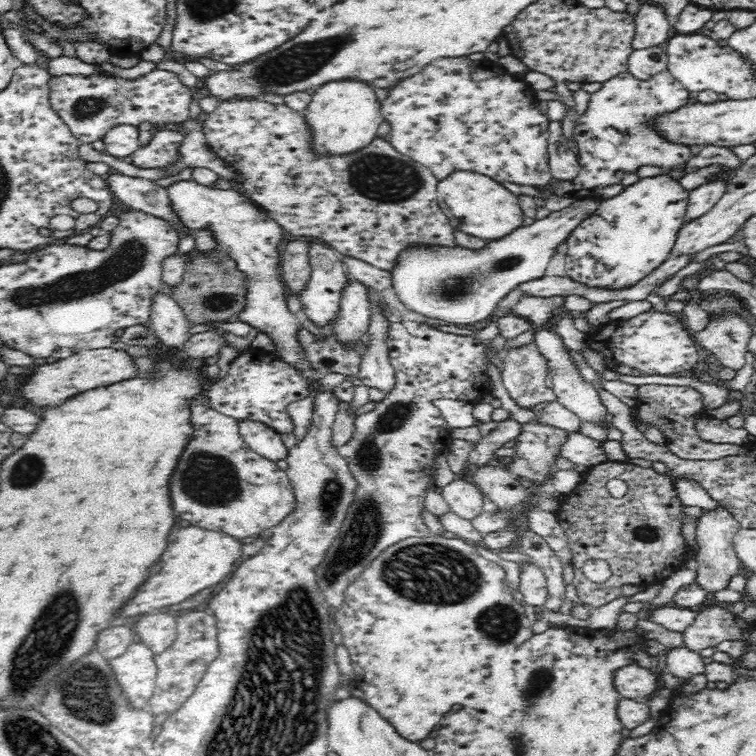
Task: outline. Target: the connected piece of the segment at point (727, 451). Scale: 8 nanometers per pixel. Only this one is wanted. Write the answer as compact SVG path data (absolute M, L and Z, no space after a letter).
M645 384L637 386L637 409L642 421L650 425L656 425L667 438L668 450L676 457L684 460L714 461L727 456L746 454L748 449L744 445L736 444L714 444L706 442L699 437L695 429L695 420L708 417L705 414L702 393L694 387Z

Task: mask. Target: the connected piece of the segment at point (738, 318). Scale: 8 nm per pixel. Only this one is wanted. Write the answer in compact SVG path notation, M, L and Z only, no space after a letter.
M738 311L723 315L709 315L706 327L692 339L714 356L716 362L726 368L738 371L744 366L748 341L752 336L752 325Z

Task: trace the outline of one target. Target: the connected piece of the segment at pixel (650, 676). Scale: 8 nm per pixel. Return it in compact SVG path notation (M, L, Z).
M635 663L619 668L613 678L622 698L650 698L648 694L655 694L659 690L654 668L646 669Z

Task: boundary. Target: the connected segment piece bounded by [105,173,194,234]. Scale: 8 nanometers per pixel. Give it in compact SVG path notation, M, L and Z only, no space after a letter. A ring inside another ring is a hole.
M122 173L110 175L105 179L105 181L118 201L128 205L129 207L133 207L134 209L141 208L152 210L154 216L168 221L173 227L175 227L179 234L194 233L188 232L188 227L180 223L180 217L178 217L178 213L176 213L174 208L172 208L172 203L170 203L170 197L168 197L166 187L159 186L154 181L150 181L148 179L122 175Z

